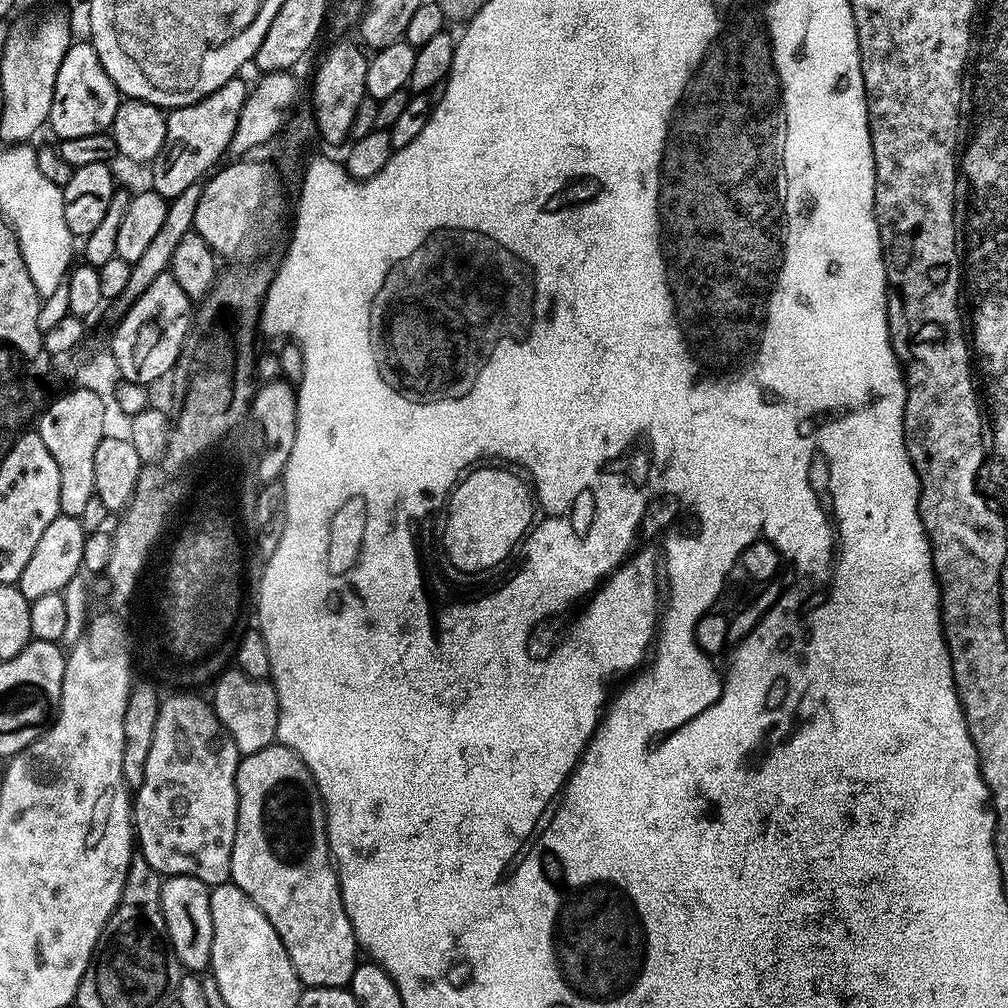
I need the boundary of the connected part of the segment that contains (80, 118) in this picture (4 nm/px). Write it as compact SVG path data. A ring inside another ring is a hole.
M77 39L66 50L62 66L58 66L58 82L54 82L54 102L50 102L47 127L60 140L107 133L114 122L122 97L110 74L102 66L96 48L87 40Z

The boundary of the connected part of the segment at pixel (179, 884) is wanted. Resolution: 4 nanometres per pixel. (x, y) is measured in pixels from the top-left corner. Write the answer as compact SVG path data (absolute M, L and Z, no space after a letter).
M169 876L162 883L160 901L168 937L174 946L174 954L181 969L192 974L203 973L212 963L214 926L210 918L209 891L209 885L189 876Z

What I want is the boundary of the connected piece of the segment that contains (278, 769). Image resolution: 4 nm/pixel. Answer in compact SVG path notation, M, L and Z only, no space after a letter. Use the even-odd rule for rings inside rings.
M279 742L271 744L241 759L236 771L236 797L238 798L238 814L236 815L236 833L232 847L231 883L237 884L254 902L254 906L258 906L258 910L262 910L262 914L266 914L266 918L270 918L270 926L274 926L278 938L282 938L282 946L286 946L286 954L290 954L290 962L298 974L301 985L309 988L343 988L351 985L352 975L358 963L358 957L356 957L358 945L354 930L350 926L350 918L346 914L346 906L342 902L340 877L336 874L336 865L328 850L324 802L320 798L319 790L316 789L316 783L310 770L302 762L302 758L298 758L298 754L294 754L294 750L290 750L285 744Z

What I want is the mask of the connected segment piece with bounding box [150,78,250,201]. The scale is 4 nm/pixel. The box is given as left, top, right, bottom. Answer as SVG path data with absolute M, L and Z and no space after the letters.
M242 80L226 82L214 94L167 113L164 150L151 165L151 191L170 201L182 194L186 186L201 183L225 159L230 138L234 138L234 126L238 126L238 114L242 114L242 106L248 101L250 88Z

